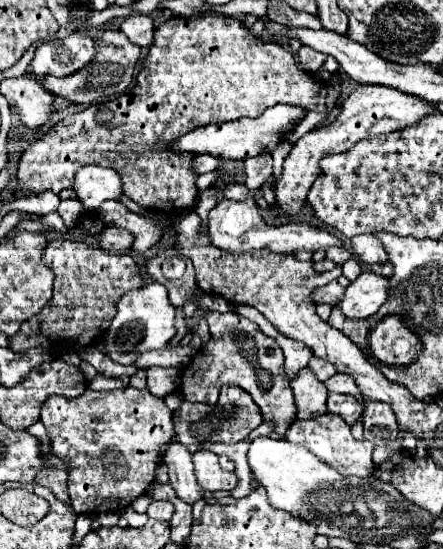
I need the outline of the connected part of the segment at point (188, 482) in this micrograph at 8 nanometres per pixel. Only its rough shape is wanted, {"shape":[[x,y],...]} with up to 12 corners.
{"shape":[[176,439],[164,463],[170,485],[194,505],[204,491],[194,477],[192,453]]}

